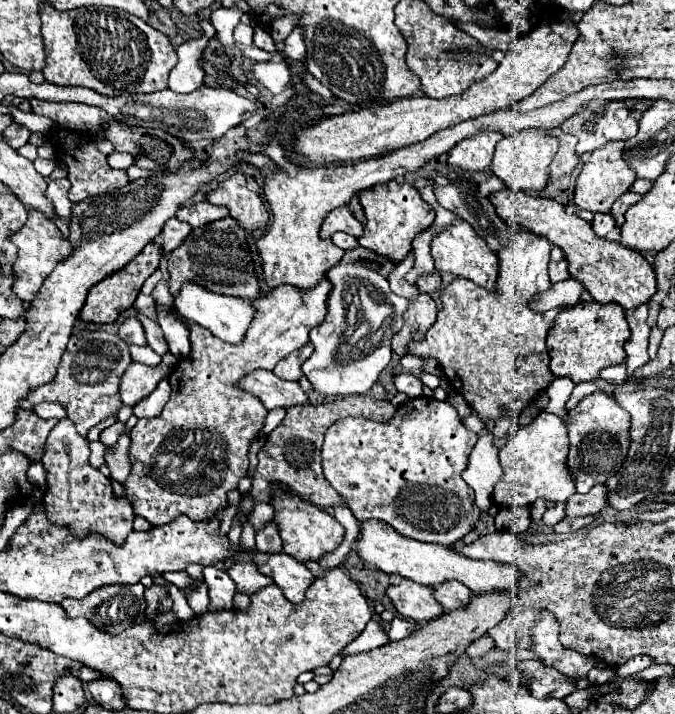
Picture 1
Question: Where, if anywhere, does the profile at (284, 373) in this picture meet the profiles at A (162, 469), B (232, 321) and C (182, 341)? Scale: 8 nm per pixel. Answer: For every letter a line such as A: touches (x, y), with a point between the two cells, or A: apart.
A: touches (290, 353)
B: apart
C: apart

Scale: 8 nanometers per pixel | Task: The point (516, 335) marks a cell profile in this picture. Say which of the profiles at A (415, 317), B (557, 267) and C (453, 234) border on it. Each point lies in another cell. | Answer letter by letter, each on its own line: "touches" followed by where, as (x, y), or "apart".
A: touches (424, 334)
B: touches (548, 264)
C: touches (480, 286)

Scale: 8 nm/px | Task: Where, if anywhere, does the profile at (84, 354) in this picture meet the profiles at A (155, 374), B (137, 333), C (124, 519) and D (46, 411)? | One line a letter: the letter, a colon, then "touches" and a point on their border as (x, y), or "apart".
A: touches (119, 383)
B: touches (122, 339)
C: touches (75, 428)
D: touches (56, 403)

